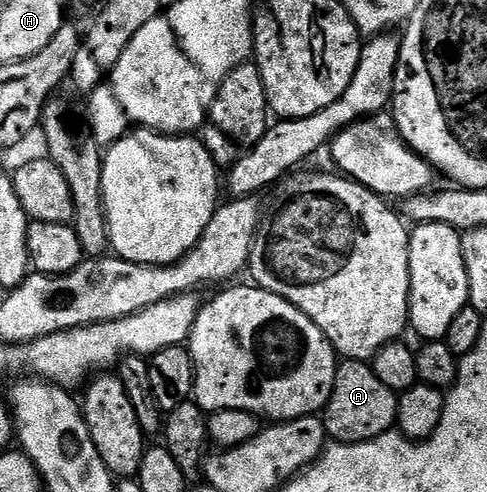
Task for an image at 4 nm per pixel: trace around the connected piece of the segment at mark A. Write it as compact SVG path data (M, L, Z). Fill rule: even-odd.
M342 360L337 367L331 399L323 410L325 432L334 442L343 445L374 441L396 426L397 398L398 394L375 375L372 364Z

